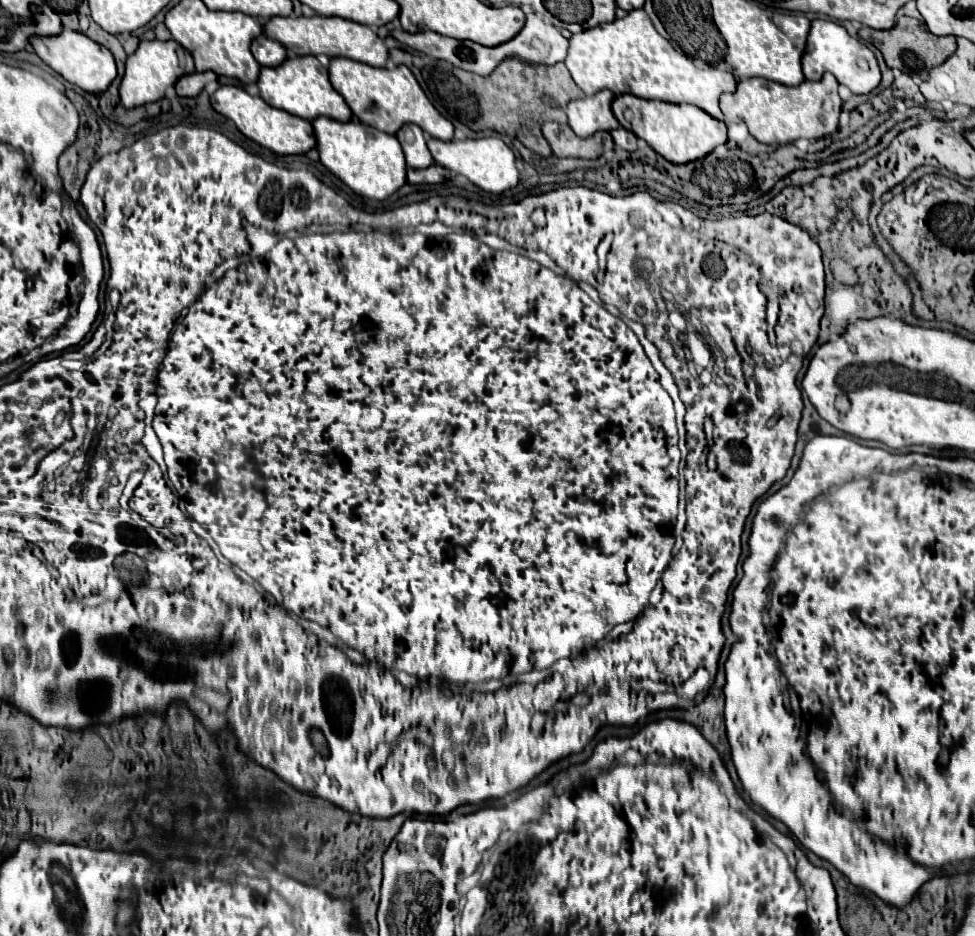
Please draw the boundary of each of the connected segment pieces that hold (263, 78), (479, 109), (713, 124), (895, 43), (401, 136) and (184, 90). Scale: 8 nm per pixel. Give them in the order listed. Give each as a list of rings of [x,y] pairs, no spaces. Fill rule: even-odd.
[[[292,56],[273,70],[270,67],[261,67],[258,88],[260,96],[270,106],[276,106],[288,114],[296,114],[310,122],[320,116],[328,116],[338,122],[348,122],[352,118],[352,110],[332,88],[328,80],[328,70],[316,60],[316,56]]]
[[[514,58],[504,60],[490,76],[478,76],[472,72],[466,72],[462,68],[456,68],[450,62],[432,62],[430,68],[426,68],[426,82],[432,90],[432,102],[440,108],[440,112],[450,114],[452,118],[460,120],[468,128],[482,132],[482,130],[496,130],[500,134],[510,134],[518,138],[526,148],[532,152],[548,158],[552,156],[552,150],[542,136],[542,124],[548,120],[566,122],[564,106],[570,100],[584,98],[584,92],[576,86],[572,80],[568,68],[560,62],[554,66],[530,66],[522,64]],[[552,94],[558,100],[558,108],[548,108],[542,104],[540,96]]]
[[[632,94],[616,96],[612,104],[614,116],[618,122],[634,132],[638,138],[646,140],[660,156],[664,156],[672,164],[688,164],[710,154],[718,144],[726,144],[726,124],[722,120],[712,118],[708,112],[688,104],[668,104],[668,102],[650,102]]]
[[[906,16],[898,18],[896,26],[890,30],[880,32],[880,30],[872,30],[872,28],[864,26],[858,34],[864,42],[874,44],[882,52],[888,68],[902,70],[904,74],[910,74],[918,82],[928,78],[928,72],[932,70],[932,66],[944,64],[956,52],[956,38],[954,36],[932,36],[932,32],[928,32],[924,22],[918,22],[914,18],[906,18]]]
[[[416,124],[402,126],[400,132],[396,134],[396,138],[400,140],[400,144],[404,148],[408,168],[426,168],[434,162],[432,154],[428,152],[428,146],[426,146],[424,132]]]
[[[194,72],[194,74],[182,76],[182,78],[176,82],[174,88],[176,88],[178,96],[194,98],[194,96],[198,96],[198,94],[204,90],[204,86],[206,86],[208,82],[212,82],[212,80],[218,80],[218,74],[214,74],[214,72]]]

